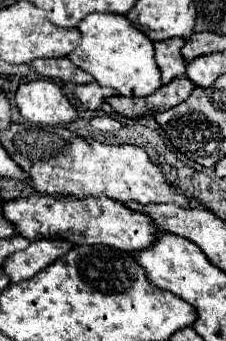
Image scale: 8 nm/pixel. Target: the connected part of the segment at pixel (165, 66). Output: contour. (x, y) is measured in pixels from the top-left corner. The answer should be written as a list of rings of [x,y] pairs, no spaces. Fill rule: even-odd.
[[[179,37],[155,43],[155,59],[157,59],[157,65],[161,69],[163,85],[171,83],[179,75],[185,75],[187,61],[181,55],[183,45],[185,45],[185,39],[179,39]]]

